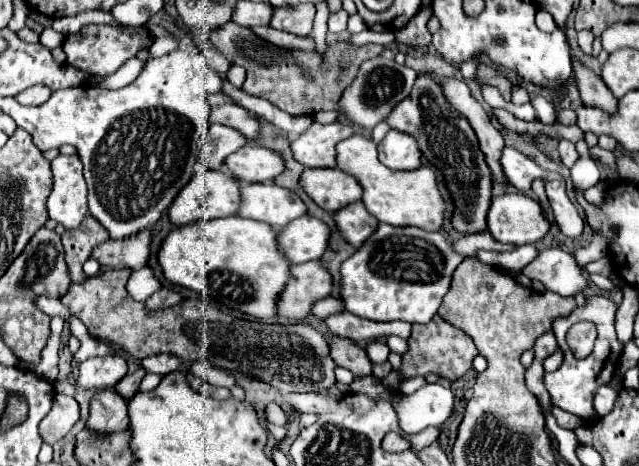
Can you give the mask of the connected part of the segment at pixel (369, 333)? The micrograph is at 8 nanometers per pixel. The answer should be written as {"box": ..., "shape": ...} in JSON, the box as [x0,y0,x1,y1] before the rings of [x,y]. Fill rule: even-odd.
{"box":[325,310,411,344],"shape":[[[347,310],[327,316],[325,324],[333,334],[355,340],[357,344],[365,344],[365,340],[377,340],[387,336],[409,338],[411,334],[411,324],[407,322],[373,322],[359,318]]]}

